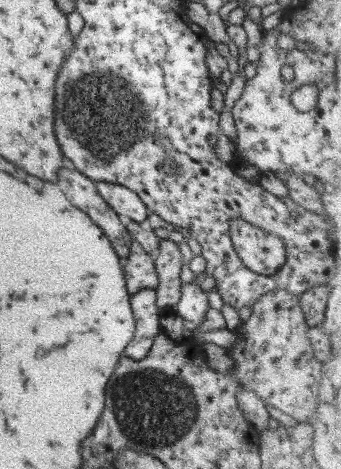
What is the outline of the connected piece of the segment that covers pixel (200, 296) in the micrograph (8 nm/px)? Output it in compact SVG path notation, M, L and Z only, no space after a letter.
M196 278L181 285L181 296L174 309L189 326L200 325L206 317L208 308L208 293L203 291Z

